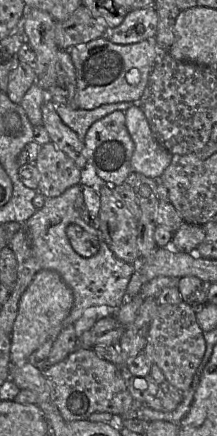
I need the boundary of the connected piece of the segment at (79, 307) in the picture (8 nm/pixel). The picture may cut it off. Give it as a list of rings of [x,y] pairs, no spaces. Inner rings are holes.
[[[81,184],[68,188],[58,197],[46,197],[42,208],[23,224],[23,228],[31,240],[31,252],[40,265],[40,270],[48,269],[56,271],[65,283],[71,288],[74,296],[73,306],[62,324],[57,326],[51,336],[29,357],[28,362],[36,364],[46,360],[52,348],[52,344],[63,327],[74,324],[90,307],[100,308],[101,316],[116,317],[116,311],[126,300],[126,289],[135,267],[117,258],[101,238],[98,229],[87,224],[77,207],[77,198],[82,196]],[[70,224],[77,224],[94,237],[98,237],[99,250],[96,255],[85,258],[75,252],[66,235],[66,228]]]

